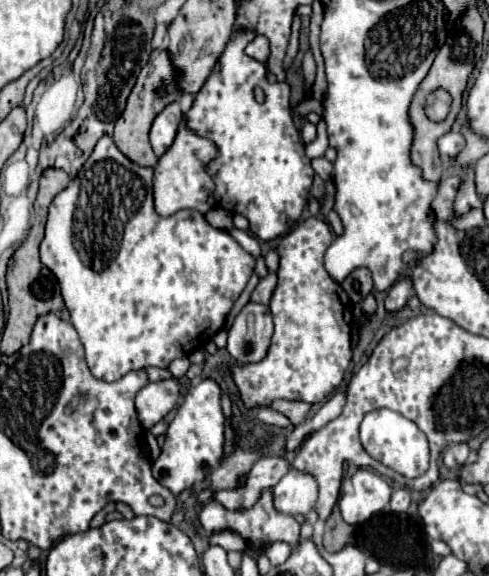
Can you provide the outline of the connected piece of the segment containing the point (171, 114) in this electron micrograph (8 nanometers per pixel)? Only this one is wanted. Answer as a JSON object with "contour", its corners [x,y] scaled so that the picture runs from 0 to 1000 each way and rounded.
{"contour":[[[364,177],[344,181],[315,205],[315,215],[311,215],[311,226],[307,226],[307,250],[311,250],[319,271],[331,271],[348,257],[368,212],[372,212],[372,188],[368,188]]]}

